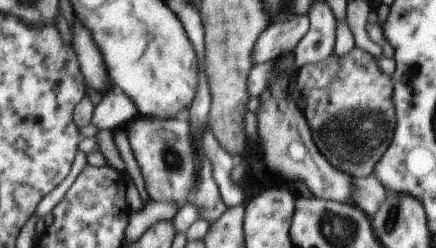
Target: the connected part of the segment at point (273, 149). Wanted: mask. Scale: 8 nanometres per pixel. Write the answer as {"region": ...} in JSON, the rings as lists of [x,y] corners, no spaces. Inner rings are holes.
{"region":[[[291,54],[278,55],[276,65],[274,65],[274,73],[270,77],[270,89],[266,89],[260,99],[260,109],[256,112],[258,119],[258,133],[260,133],[260,141],[264,147],[264,163],[268,169],[276,171],[278,175],[286,177],[286,179],[298,179],[302,181],[316,197],[322,199],[334,199],[336,203],[344,203],[344,205],[353,205],[350,199],[352,193],[352,181],[354,178],[346,175],[344,171],[338,171],[332,165],[326,163],[326,159],[316,151],[316,145],[310,139],[310,128],[307,126],[306,117],[303,111],[296,105],[295,93],[290,93],[289,85],[292,82],[296,66],[294,58]]]}

